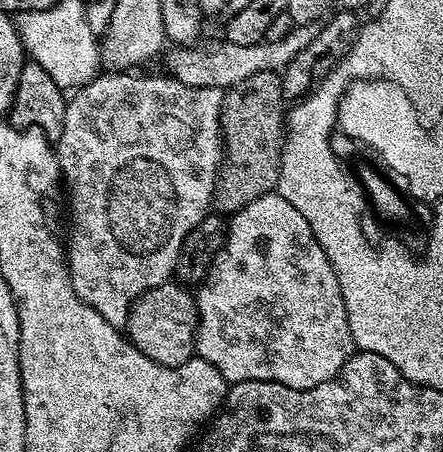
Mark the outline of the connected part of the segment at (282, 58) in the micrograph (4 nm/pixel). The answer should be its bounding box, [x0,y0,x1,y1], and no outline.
[166,22,321,90]

